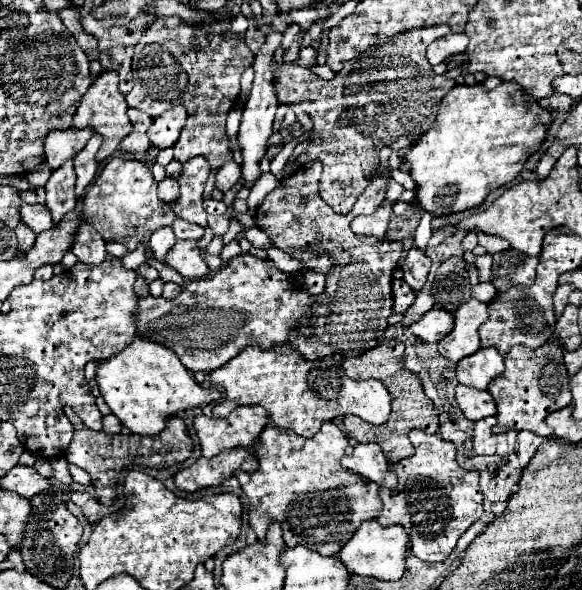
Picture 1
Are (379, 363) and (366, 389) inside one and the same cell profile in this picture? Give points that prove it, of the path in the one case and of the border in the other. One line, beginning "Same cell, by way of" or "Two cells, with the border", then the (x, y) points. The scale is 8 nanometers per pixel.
Two cells, with the border (341, 365), (348, 378), (354, 380), (375, 378), (386, 386), (391, 396), (391, 414), (385, 424), (370, 424), (354, 415), (344, 417)

